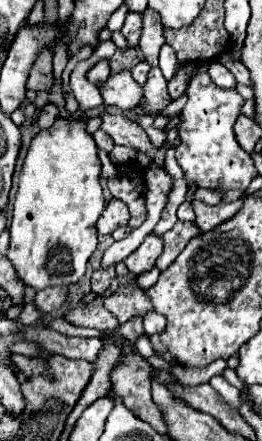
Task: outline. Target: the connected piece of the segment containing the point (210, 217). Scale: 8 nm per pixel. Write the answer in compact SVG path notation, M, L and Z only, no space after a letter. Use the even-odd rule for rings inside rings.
M192 200L192 206L194 206L194 212L196 212L196 226L202 232L206 232L206 230L216 228L224 220L232 218L240 210L242 200L236 200L236 202L220 202L216 206L208 206L208 204L200 202L200 200Z

